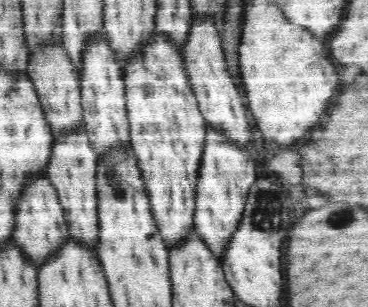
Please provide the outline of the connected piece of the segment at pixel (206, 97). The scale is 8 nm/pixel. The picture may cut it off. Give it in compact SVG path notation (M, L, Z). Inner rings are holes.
M193 20L188 38L183 48L183 59L189 84L196 95L200 112L204 116L206 126L221 134L229 144L248 146L252 140L245 103L236 87L234 77L228 71L228 65L221 47L219 23L216 20Z

